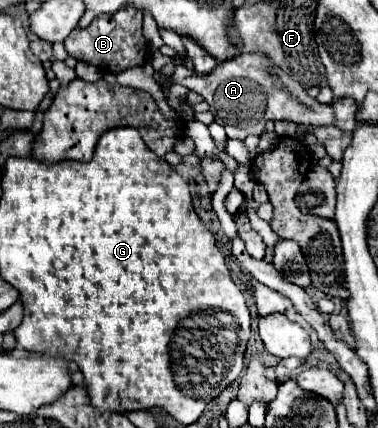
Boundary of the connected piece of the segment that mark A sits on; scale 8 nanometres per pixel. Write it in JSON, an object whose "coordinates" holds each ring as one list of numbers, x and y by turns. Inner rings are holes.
{"coordinates":[[240,53,234,59,220,63,214,71,200,75,186,69,182,63,176,65,174,77,176,83,188,87,190,91,200,93,214,121,226,129,230,139,246,139,248,135,262,135,266,121,288,121,296,125,336,125,332,105,322,105,316,99,308,97,304,87,292,81,278,65,270,59,262,59,258,53]]}

